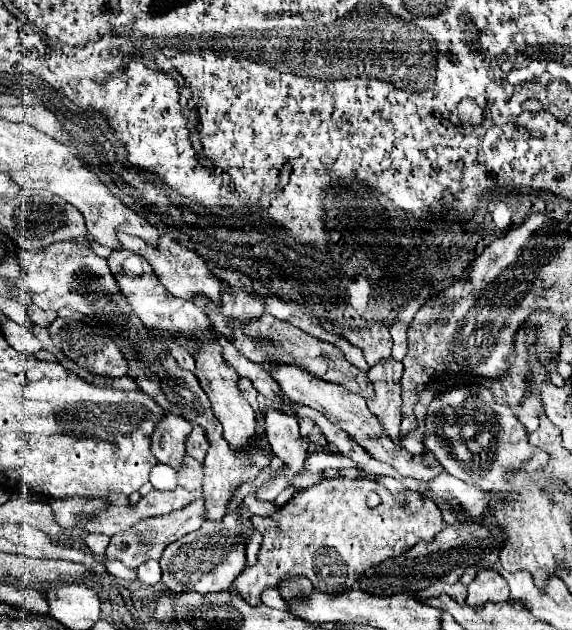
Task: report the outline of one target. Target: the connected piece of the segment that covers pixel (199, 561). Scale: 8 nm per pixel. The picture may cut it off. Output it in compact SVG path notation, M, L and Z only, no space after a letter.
M239 511L227 513L221 519L221 523L205 521L199 531L189 533L179 541L171 543L161 557L163 585L173 593L227 591L247 563L245 549L247 549L247 539L251 537L251 529L241 527L239 519L241 519Z

